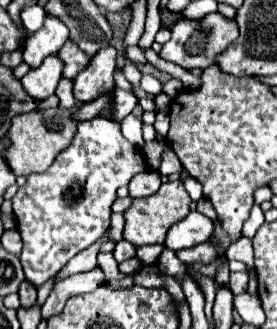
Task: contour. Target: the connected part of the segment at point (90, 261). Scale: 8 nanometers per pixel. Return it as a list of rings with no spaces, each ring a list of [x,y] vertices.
[[[103,236],[103,240],[95,242],[95,246],[79,252],[79,256],[75,256],[73,260],[69,260],[69,262],[65,264],[65,268],[61,268],[61,270],[57,272],[57,276],[53,278],[53,282],[59,282],[59,280],[63,280],[63,278],[67,278],[67,276],[71,276],[71,274],[89,272],[89,270],[97,268],[97,252],[99,252],[99,246],[101,246],[103,242],[107,242],[107,236]]]

